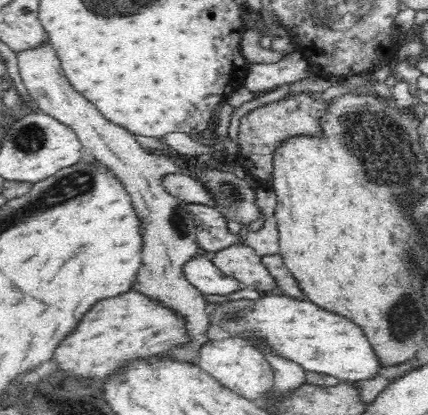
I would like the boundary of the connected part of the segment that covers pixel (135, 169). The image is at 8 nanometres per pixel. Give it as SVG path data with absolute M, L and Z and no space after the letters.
M51 44L39 49L20 51L20 53L17 54L17 61L22 83L24 83L26 91L28 91L28 95L36 101L39 111L54 116L58 121L66 122L66 125L74 129L86 154L92 157L96 156L96 158L102 160L102 162L108 165L108 168L122 180L126 190L129 191L130 197L132 197L134 208L136 208L138 216L140 216L142 222L144 222L144 225L142 225L143 243L141 245L141 264L134 278L134 283L131 285L131 290L145 295L147 299L155 301L155 303L161 305L163 309L169 309L173 315L177 315L181 321L185 321L183 323L183 329L185 329L185 335L189 337L183 344L174 346L156 356L165 357L165 359L171 359L172 361L179 361L179 363L196 364L195 362L198 360L202 345L206 345L206 343L209 342L206 331L208 331L210 324L204 312L204 309L206 309L204 293L190 283L190 280L186 278L184 269L185 264L188 263L190 259L200 257L200 255L203 255L205 252L197 242L196 224L188 209L189 203L180 200L178 196L174 196L170 191L167 191L165 183L162 182L162 179L164 179L166 175L184 173L184 167L178 165L178 163L175 163L164 154L158 154L142 148L136 141L135 136L123 125L108 120L106 116L102 115L102 113L96 109L94 103L90 103L86 97L82 97L82 93L78 93L78 91L70 85L68 77L64 75L58 57L56 57L54 51L52 51Z

